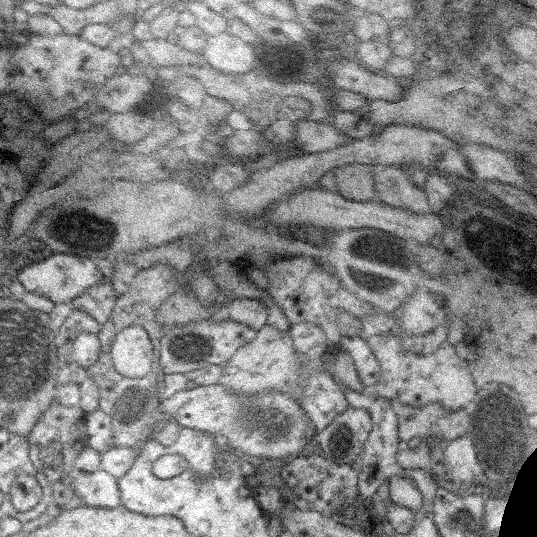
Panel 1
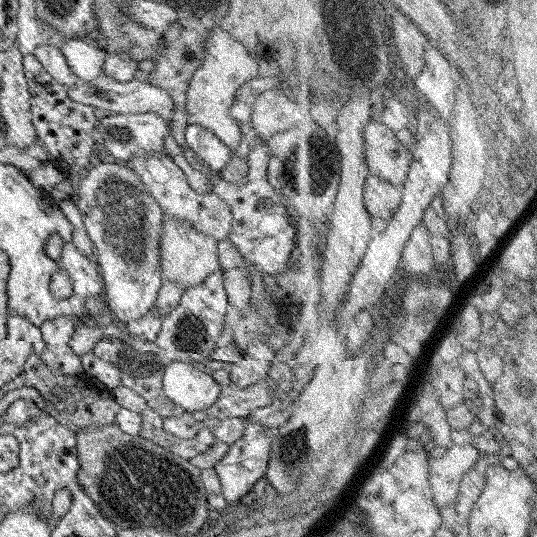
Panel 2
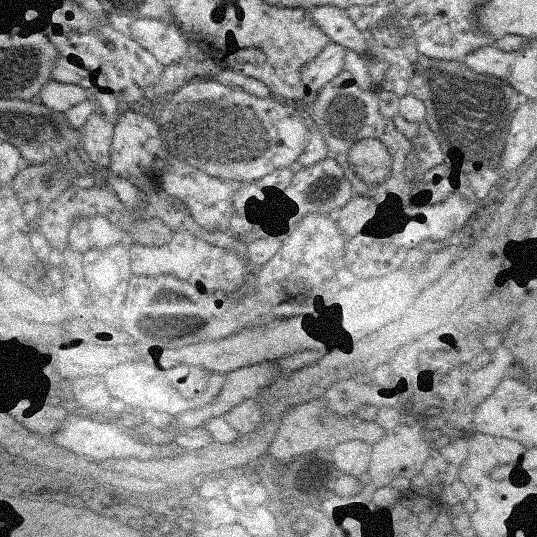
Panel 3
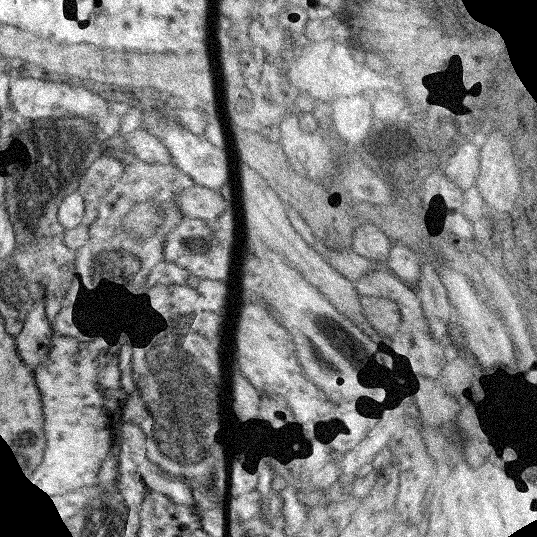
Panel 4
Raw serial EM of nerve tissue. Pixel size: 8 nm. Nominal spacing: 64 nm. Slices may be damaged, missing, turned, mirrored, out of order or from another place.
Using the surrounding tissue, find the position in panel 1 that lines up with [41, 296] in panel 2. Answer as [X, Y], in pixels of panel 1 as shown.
[149, 481]

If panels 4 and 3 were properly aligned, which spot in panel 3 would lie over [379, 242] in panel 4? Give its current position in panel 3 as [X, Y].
[241, 422]

